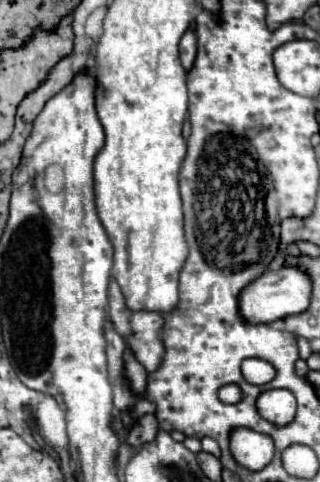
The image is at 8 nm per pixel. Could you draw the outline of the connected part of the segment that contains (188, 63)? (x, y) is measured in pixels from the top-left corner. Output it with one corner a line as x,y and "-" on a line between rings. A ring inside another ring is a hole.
191,29
183,35
179,51
181,51
181,65
183,65
183,69
191,71
193,63
195,63
195,57
197,57
197,39
195,39
195,33

